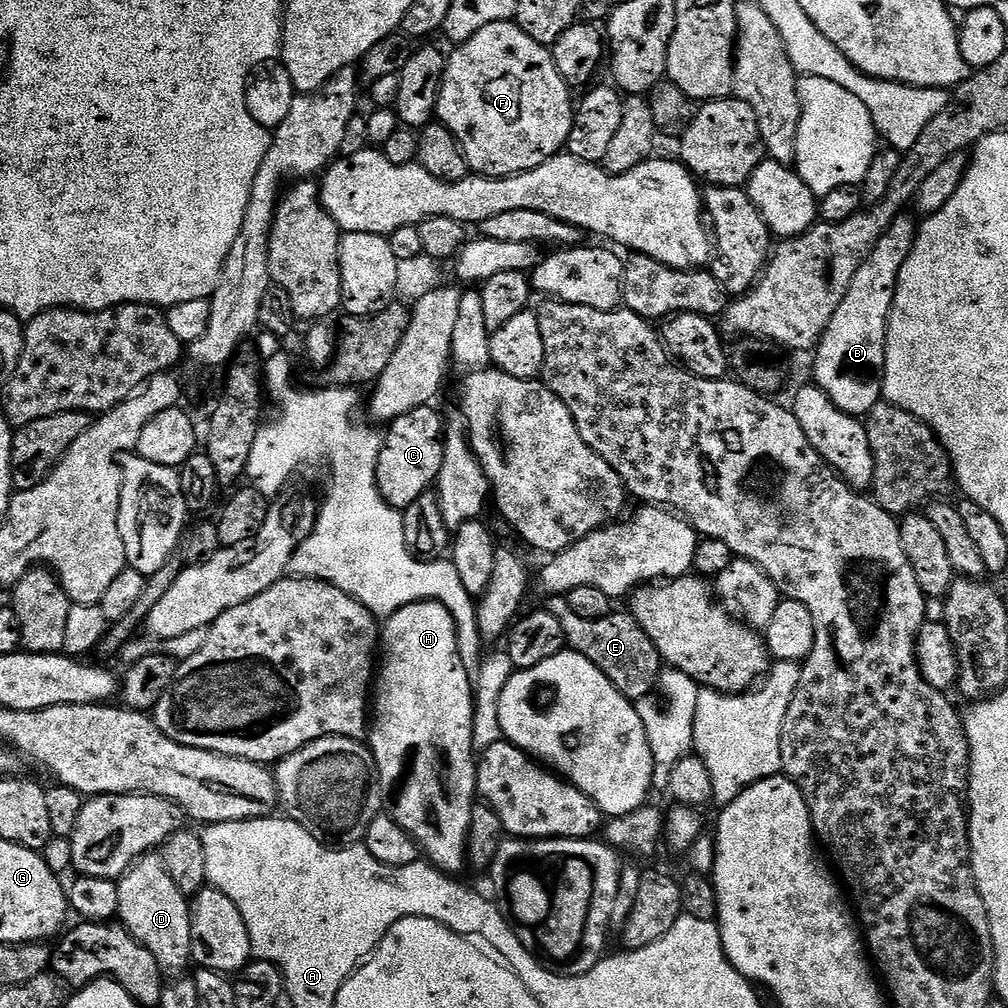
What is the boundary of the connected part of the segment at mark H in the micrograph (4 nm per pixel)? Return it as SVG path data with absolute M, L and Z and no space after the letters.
M423 600L417 604L406 606L395 612L393 616L387 617L382 624L382 635L378 641L382 651L378 656L378 671L374 676L374 695L370 700L370 751L372 761L376 763L376 779L380 782L383 803L386 805L387 815L391 816L402 830L406 830L409 836L416 841L416 847L426 855L427 863L433 868L439 868L442 872L449 874L460 874L466 868L466 853L468 850L468 827L472 817L474 801L477 799L476 790L476 765L474 751L472 748L471 728L473 714L473 691L474 682L466 674L462 662L458 658L458 638L456 637L456 623L446 610L436 600Z

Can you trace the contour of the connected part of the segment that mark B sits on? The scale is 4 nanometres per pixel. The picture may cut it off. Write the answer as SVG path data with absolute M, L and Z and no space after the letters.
M901 214L890 222L862 266L858 266L854 282L850 282L838 310L834 310L834 318L830 318L830 326L826 326L814 349L815 387L822 389L838 410L851 416L867 417L869 410L881 403L888 319L892 313L898 274L910 254L917 229L917 221L912 221L908 214Z

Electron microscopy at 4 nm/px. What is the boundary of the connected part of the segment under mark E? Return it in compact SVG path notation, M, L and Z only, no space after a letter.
M552 596L545 603L545 611L561 623L564 643L571 651L594 662L628 700L635 702L651 695L650 690L653 691L662 671L662 661L657 648L631 613L613 612L606 618L588 619L579 617L570 609L567 597Z

